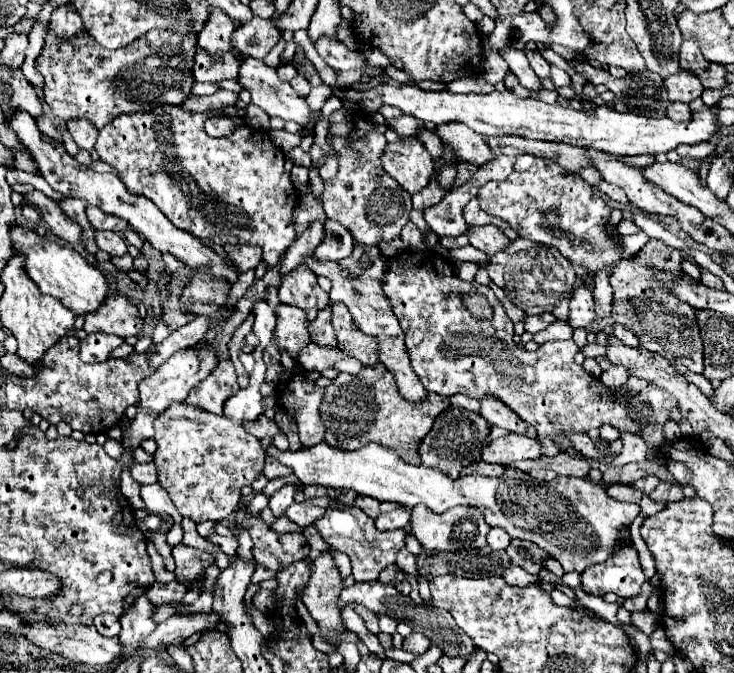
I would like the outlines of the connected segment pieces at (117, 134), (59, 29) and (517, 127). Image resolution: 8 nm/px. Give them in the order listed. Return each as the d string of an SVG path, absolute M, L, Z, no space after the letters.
M166 105L152 110L152 112L142 112L134 114L120 114L118 118L114 118L108 126L104 126L98 134L98 140L96 140L96 146L94 150L98 152L100 160L110 164L112 168L116 168L120 180L124 182L124 186L128 190L132 190L132 194L138 194L138 196L146 196L148 200L152 200L160 212L174 224L178 226L180 230L200 238L200 240L212 240L214 244L252 244L252 246L260 246L264 250L264 262L266 262L266 268L274 268L276 264L280 264L280 258L282 254L288 250L288 246L294 242L296 238L296 232L294 232L294 222L292 222L292 212L296 208L296 202L298 202L298 192L294 190L292 186L292 180L290 180L290 174L284 170L284 152L280 148L276 148L276 144L272 142L270 134L266 130L252 130L248 124L242 124L238 126L230 136L226 138L210 138L204 130L204 122L210 114L196 114L196 112L184 112L181 105L172 106Z
M64 4L60 8L54 8L50 24L52 24L50 30L56 32L60 38L72 38L72 34L84 32L84 24L80 22L80 16L68 4Z
M378 82L368 84L362 90L364 98L374 100L376 96L382 98L384 104L400 108L404 114L412 114L422 122L432 124L448 124L460 122L472 128L474 132L486 136L522 136L530 140L544 140L544 142L562 142L580 148L594 148L604 150L610 154L620 156L634 156L634 154L666 154L680 144L700 144L712 138L718 132L716 114L712 110L696 112L694 120L690 122L674 122L670 118L650 118L634 112L616 112L608 106L598 106L594 110L576 110L570 106L560 104L544 104L532 98L518 98L512 92L490 92L490 94L452 94L448 90L442 92L428 92L418 86L402 84L400 88Z

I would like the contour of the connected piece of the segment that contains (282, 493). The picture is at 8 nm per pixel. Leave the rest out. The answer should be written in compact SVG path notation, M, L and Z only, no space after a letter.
M286 484L286 486L282 486L282 488L270 498L268 508L270 508L276 516L282 516L284 510L294 502L294 494L300 492L300 490L302 490L302 486L296 486L296 484Z

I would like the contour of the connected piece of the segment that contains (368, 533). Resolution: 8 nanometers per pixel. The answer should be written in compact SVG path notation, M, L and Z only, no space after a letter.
M336 500L328 508L328 512L318 520L318 534L330 544L330 548L348 554L348 558L352 562L354 580L356 582L364 582L364 580L378 580L378 574L386 566L396 562L396 554L406 544L408 530L406 528L398 528L398 530L390 530L390 532L380 532L374 526L374 520L368 514L364 514L360 508L346 506L346 504Z

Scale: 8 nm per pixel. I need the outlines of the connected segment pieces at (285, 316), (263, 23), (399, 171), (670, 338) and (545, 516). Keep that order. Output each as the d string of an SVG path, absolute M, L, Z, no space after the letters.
M282 304L278 308L278 320L274 328L274 338L280 348L288 350L290 356L296 356L300 348L310 344L308 320L300 308Z
M252 16L252 20L244 22L232 32L232 46L240 50L244 56L264 58L278 42L278 30L272 20L264 20L260 16Z
M416 138L390 142L382 152L382 168L410 194L422 190L434 172L430 152Z
M650 238L636 256L618 262L610 278L610 284L614 288L612 318L628 328L640 340L640 346L648 348L650 352L658 352L668 360L682 362L692 372L704 370L704 348L696 322L696 310L692 310L692 306L686 306L686 302L676 302L672 294L664 294L664 290L660 290L660 282L652 282L650 268L668 270L668 274L684 274L682 254L666 246L664 242Z
M320 442L312 448L302 448L302 450L278 450L274 446L268 446L268 454L280 458L280 462L284 466L290 466L294 470L294 474L298 476L298 480L308 486L308 484L316 484L316 486L324 486L324 488L350 488L358 494L370 494L374 498L378 498L380 502L396 502L402 504L406 508L414 508L416 504L426 504L434 514L442 514L448 508L454 506L472 506L472 508L480 508L482 516L486 520L488 526L498 526L502 530L508 532L510 538L514 540L528 540L536 546L540 546L542 550L546 550L552 558L556 558L566 572L584 572L588 566L606 562L614 548L618 544L622 544L624 536L622 536L622 528L630 528L632 520L640 514L640 506L630 504L630 502L618 502L614 498L610 498L604 490L602 484L594 484L588 478L568 478L568 476L556 476L552 482L540 482L534 480L530 474L520 472L520 470L508 470L508 474L500 476L500 478L486 478L486 476L460 476L456 480L448 478L446 474L440 474L440 470L432 470L428 466L414 466L414 464L406 464L404 460L400 460L394 450L388 450L386 446L380 444L368 444L360 450L354 452L342 452L342 450L334 450L328 444Z

